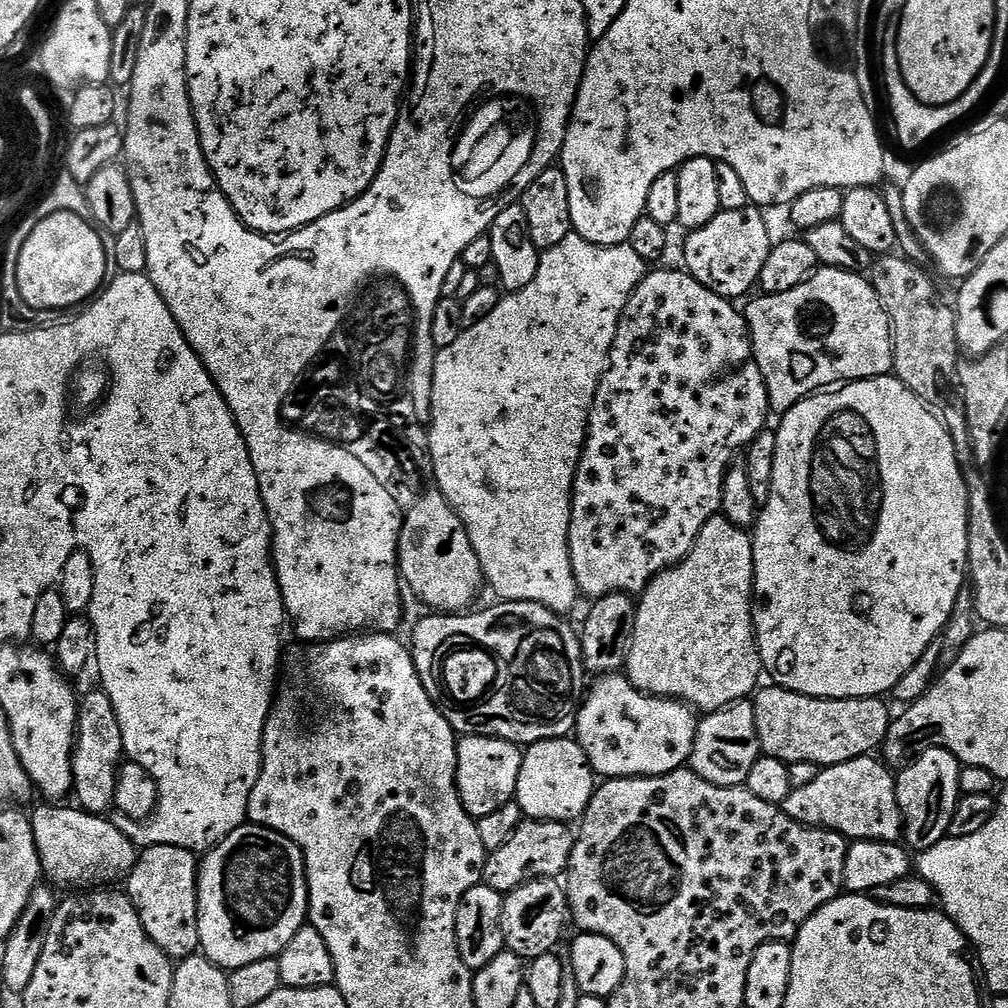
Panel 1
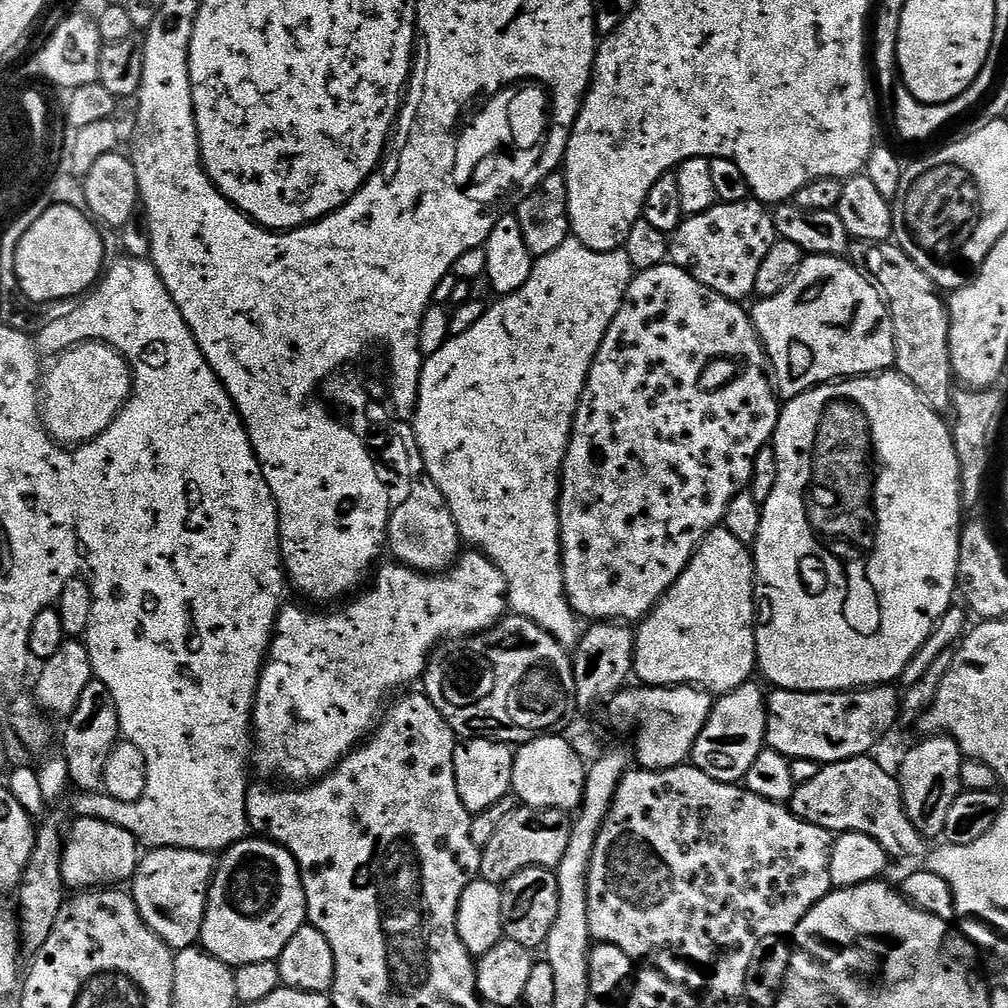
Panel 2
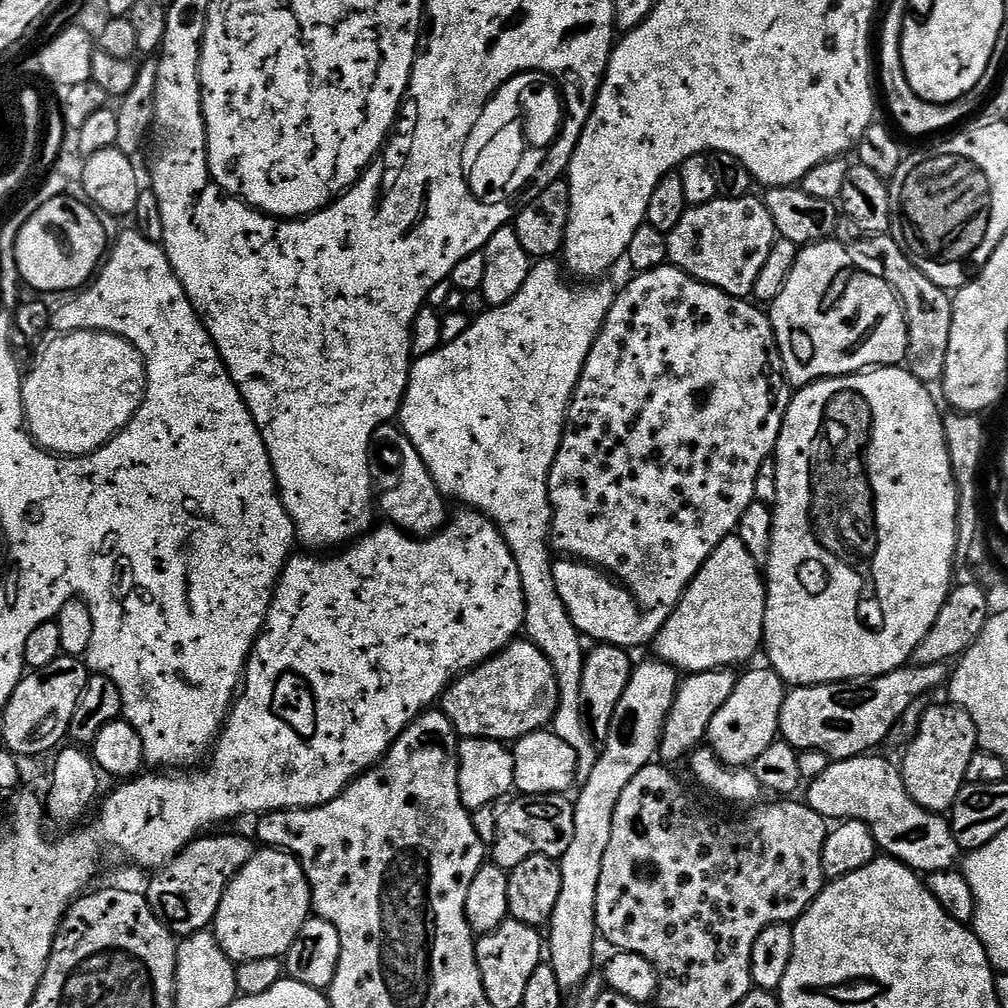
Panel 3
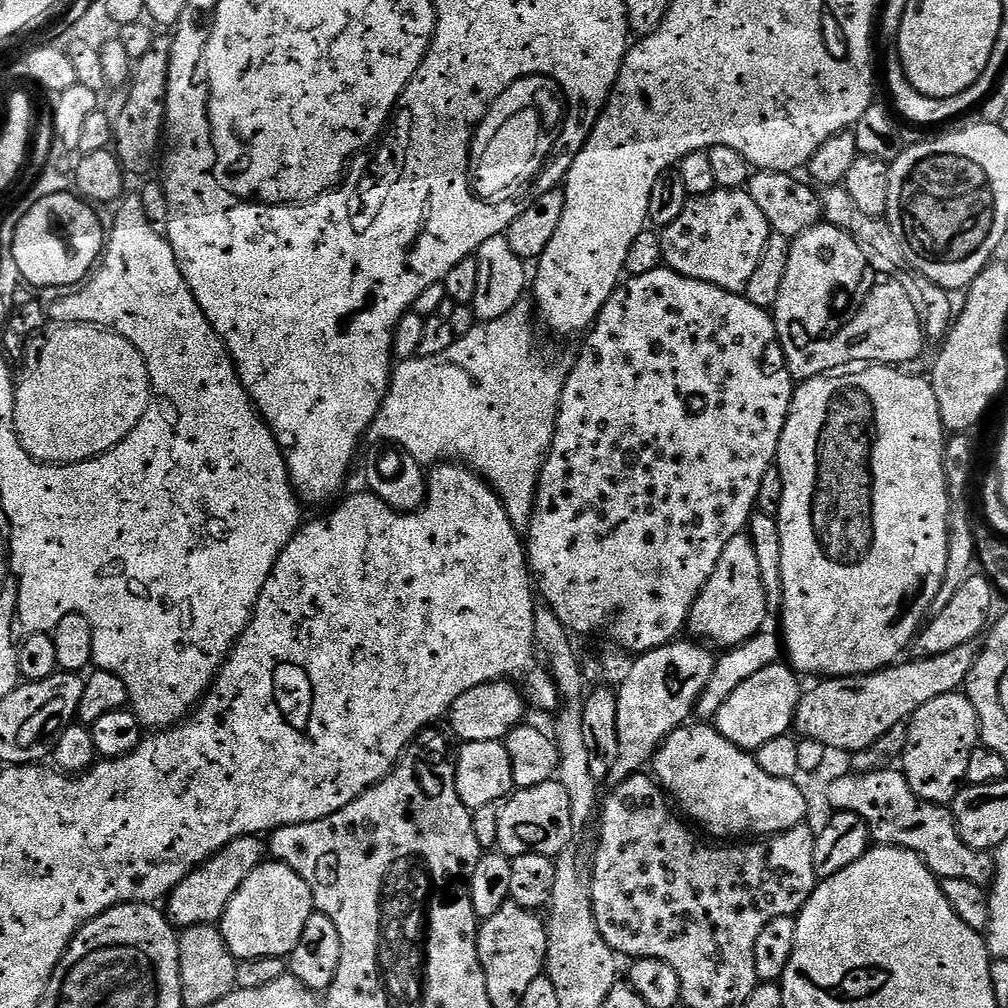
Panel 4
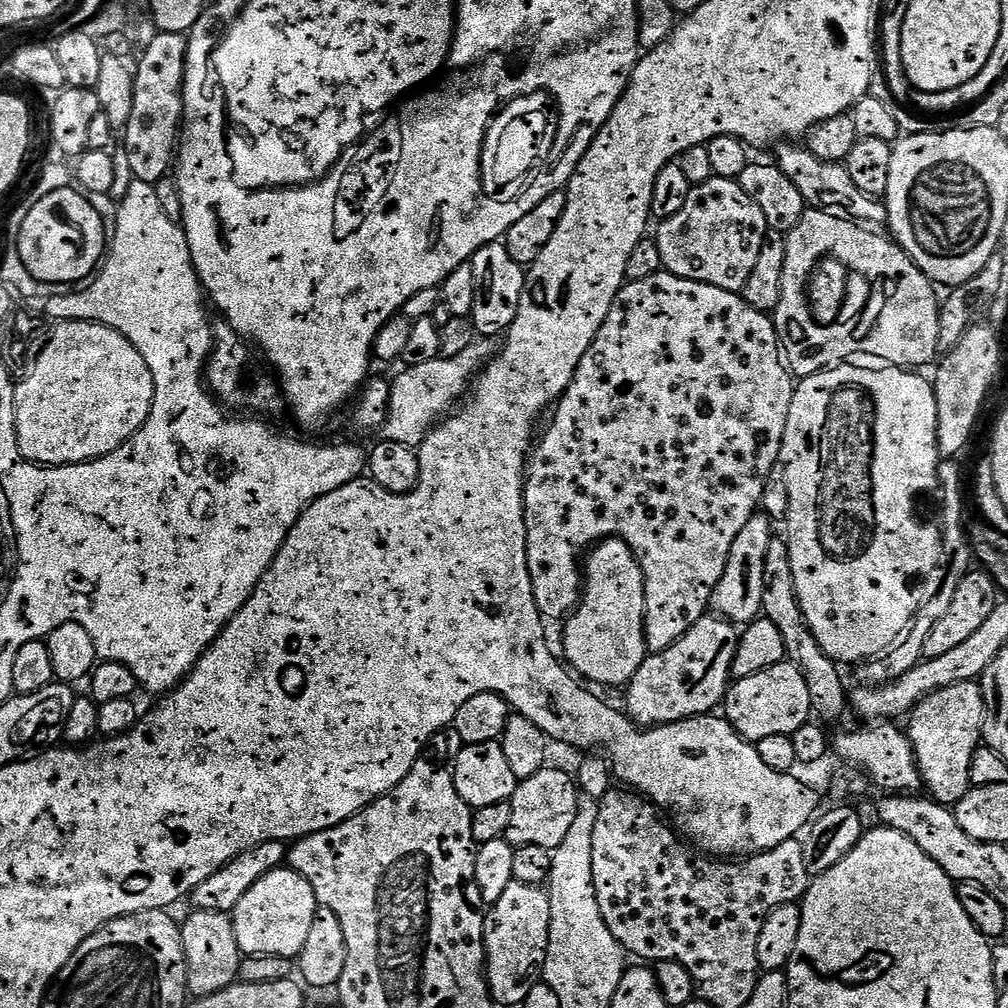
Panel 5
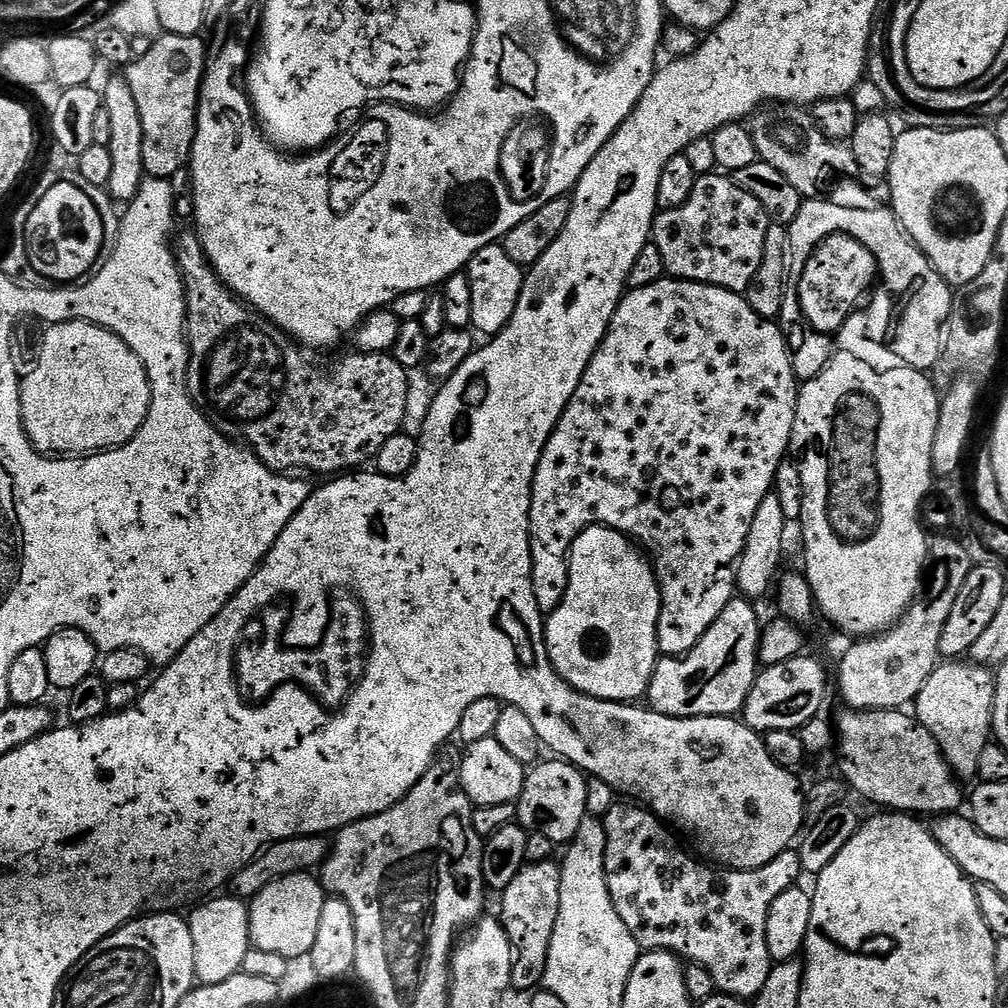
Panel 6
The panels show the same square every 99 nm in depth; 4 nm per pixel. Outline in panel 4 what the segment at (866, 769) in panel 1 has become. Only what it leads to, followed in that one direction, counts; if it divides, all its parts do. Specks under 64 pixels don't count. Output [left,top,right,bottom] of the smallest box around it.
[828,768,996,885]

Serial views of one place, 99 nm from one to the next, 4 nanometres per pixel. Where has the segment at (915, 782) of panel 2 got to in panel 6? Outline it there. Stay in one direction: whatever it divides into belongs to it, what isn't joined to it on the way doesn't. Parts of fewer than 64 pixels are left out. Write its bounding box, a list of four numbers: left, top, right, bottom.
[914,662,996,777]

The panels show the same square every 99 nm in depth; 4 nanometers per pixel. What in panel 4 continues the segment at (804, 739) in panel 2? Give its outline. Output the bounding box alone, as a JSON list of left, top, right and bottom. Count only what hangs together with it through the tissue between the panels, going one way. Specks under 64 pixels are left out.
[794,641,981,754]

